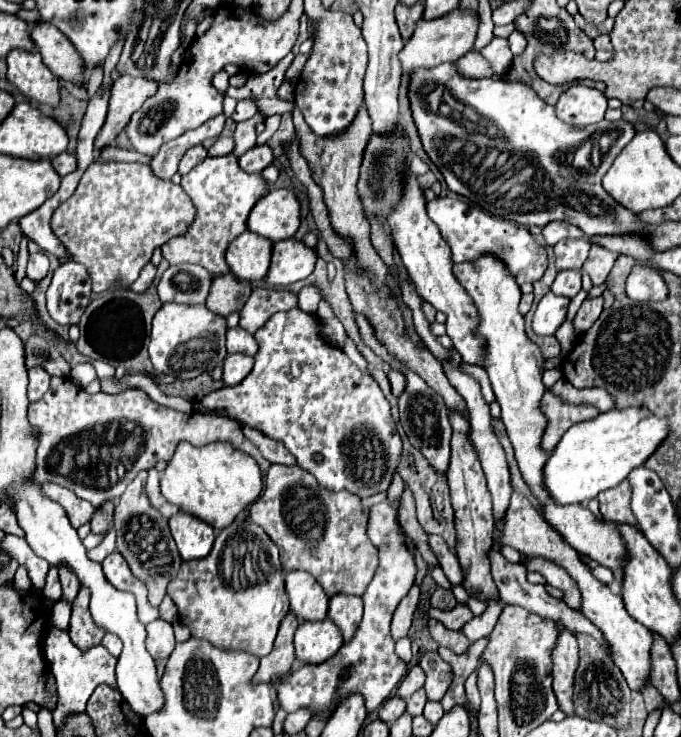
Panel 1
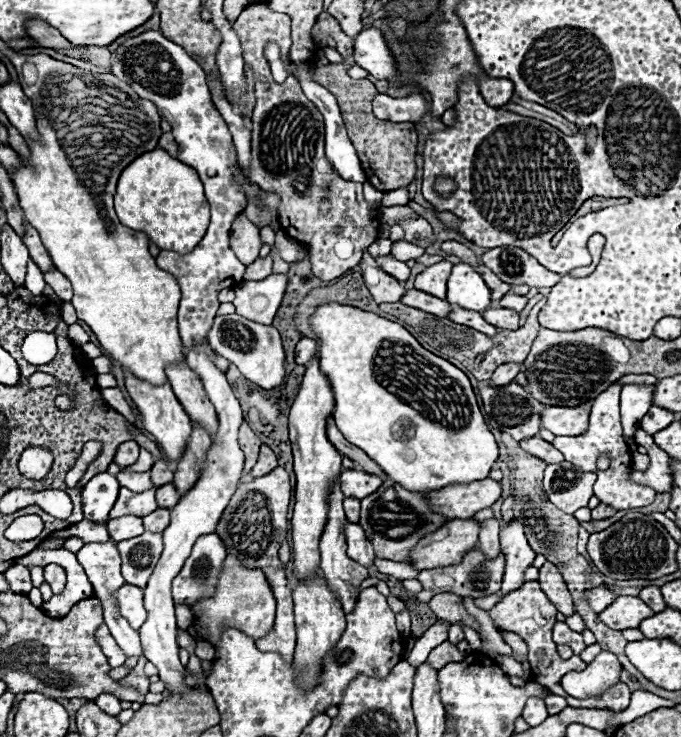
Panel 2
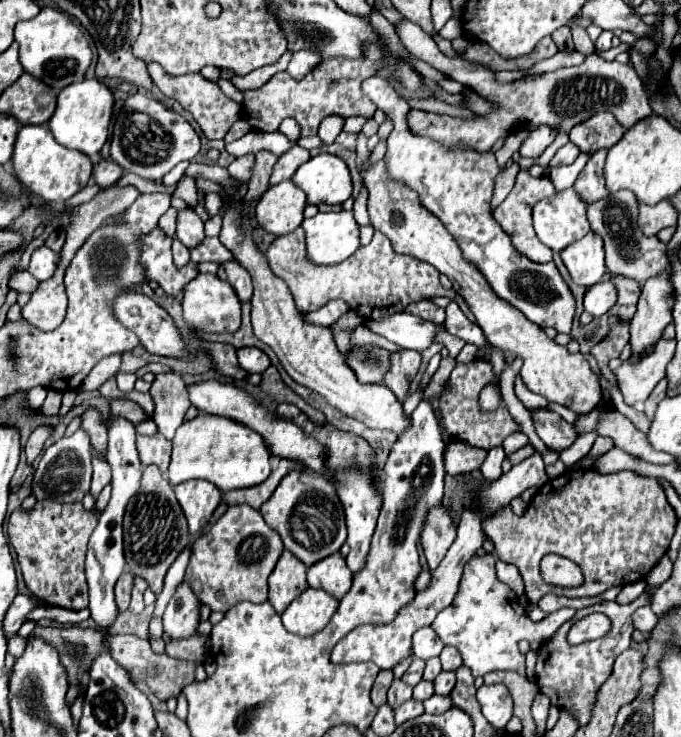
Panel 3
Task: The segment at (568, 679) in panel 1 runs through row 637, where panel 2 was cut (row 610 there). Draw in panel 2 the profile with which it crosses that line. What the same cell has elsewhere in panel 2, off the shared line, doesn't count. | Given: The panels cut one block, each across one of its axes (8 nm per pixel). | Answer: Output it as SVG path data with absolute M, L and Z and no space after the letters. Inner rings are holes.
M546 562L540 568L538 582L540 582L540 588L546 592L548 600L558 608L558 612L562 612L564 616L572 616L574 614L572 596L570 596L568 588L566 588L566 582L562 580L560 570L552 562Z

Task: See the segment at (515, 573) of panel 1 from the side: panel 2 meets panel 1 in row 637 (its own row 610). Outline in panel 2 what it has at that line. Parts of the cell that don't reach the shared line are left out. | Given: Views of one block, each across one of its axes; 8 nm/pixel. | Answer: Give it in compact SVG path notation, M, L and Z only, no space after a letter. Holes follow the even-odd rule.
M606 586L592 588L592 590L584 592L584 596L586 596L586 600L588 600L588 606L590 606L596 614L600 614L600 612L616 598L616 594L612 594Z

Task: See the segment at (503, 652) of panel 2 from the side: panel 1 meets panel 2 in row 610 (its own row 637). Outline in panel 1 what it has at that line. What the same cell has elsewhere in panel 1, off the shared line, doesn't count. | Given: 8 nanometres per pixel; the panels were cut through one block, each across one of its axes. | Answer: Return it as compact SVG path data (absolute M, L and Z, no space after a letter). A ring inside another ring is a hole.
M492 598L492 602L488 604L488 610L482 616L474 616L466 626L464 626L464 634L468 640L480 640L490 636L490 632L496 626L496 620L500 616L500 610L504 608L504 602L500 598Z

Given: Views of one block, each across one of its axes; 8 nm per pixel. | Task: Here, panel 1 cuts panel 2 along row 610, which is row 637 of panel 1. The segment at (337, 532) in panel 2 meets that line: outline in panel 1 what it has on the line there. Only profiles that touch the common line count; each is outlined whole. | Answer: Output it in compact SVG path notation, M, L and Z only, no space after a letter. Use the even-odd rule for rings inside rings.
M334 594L330 598L328 618L342 630L344 642L348 642L362 620L362 598L350 594Z

